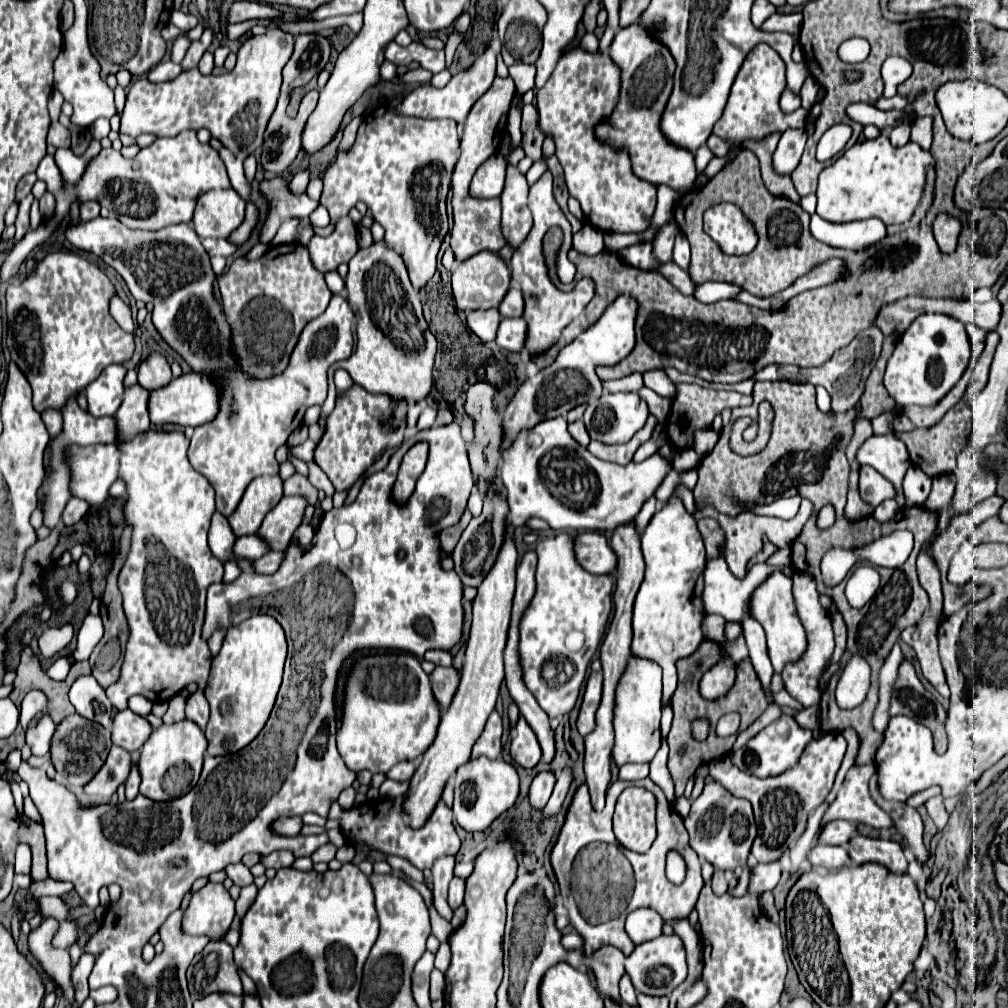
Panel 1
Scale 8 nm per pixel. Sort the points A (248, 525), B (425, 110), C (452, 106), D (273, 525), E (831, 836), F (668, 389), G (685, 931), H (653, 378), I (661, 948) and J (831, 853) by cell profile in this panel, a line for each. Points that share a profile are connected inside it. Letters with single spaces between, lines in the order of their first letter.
A
B C
D
E
F H
G
I
J

